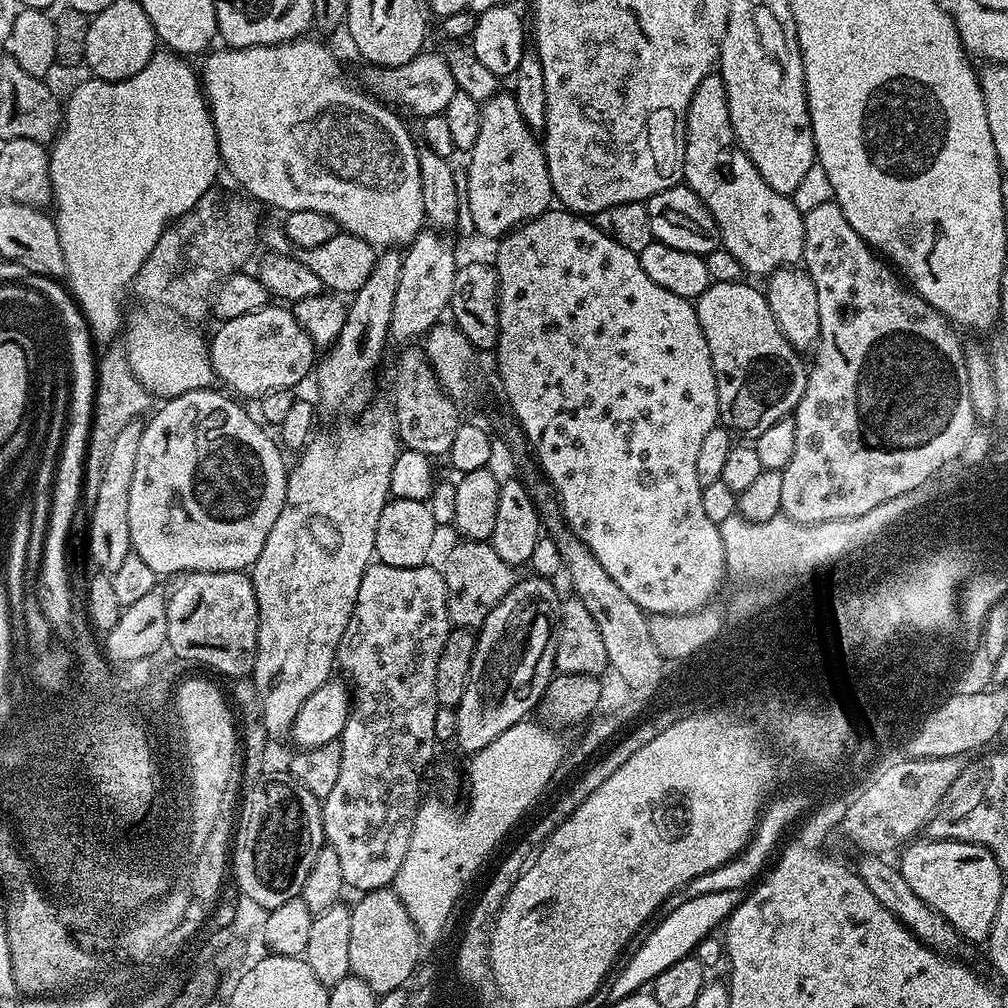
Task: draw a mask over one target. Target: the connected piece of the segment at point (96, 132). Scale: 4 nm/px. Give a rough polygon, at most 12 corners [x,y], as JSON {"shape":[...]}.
{"shape":[[197,73],[80,84],[61,246],[135,280],[222,172]]}

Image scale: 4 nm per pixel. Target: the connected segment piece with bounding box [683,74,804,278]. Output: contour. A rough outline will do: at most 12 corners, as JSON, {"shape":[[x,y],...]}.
{"shape":[[726,86],[686,114],[683,183],[741,269],[804,259],[804,213],[740,149]]}

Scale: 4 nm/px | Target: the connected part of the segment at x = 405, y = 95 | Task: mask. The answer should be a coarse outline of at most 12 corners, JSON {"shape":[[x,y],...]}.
{"shape":[[439,51],[365,67],[364,91],[416,118],[443,114],[458,89]]}

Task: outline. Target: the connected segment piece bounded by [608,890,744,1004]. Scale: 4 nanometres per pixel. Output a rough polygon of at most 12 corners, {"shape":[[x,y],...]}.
{"shape":[[727,890],[683,899],[647,936],[608,1002],[691,955],[741,903]]}

